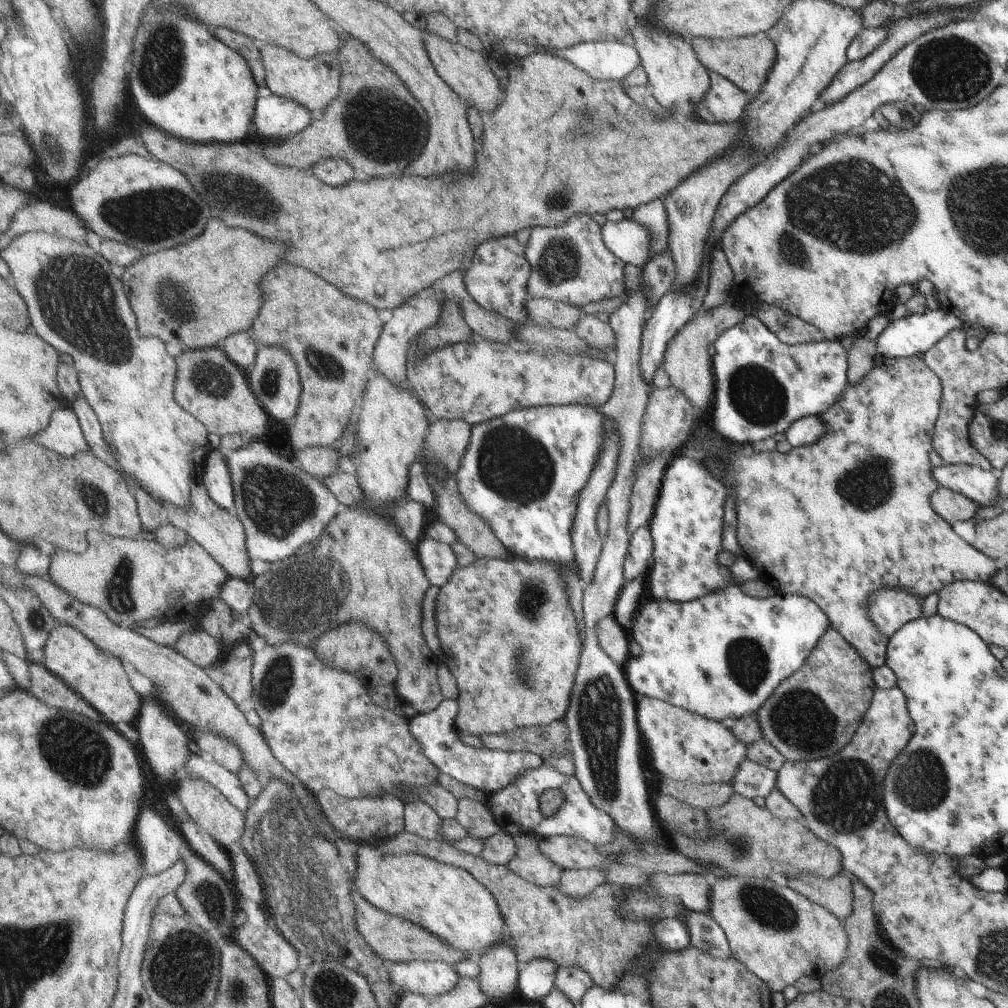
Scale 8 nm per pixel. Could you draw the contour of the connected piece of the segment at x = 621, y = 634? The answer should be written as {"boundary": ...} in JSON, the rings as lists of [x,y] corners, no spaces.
{"boundary":[[[604,617],[595,624],[595,634],[600,648],[605,651],[618,666],[624,666],[630,659],[628,644],[630,633],[626,632],[618,621]]]}

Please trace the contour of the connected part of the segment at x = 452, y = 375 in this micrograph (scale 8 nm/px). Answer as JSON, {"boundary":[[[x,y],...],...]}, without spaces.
{"boundary":[[[414,335],[409,340],[407,346],[407,359],[406,359],[406,376],[409,385],[412,386],[413,390],[418,399],[427,407],[427,410],[434,418],[438,419],[454,419],[459,421],[466,421],[466,424],[470,426],[479,425],[494,416],[502,416],[504,412],[512,412],[512,410],[518,410],[518,408],[528,408],[528,406],[548,406],[548,404],[570,404],[570,405],[594,405],[600,406],[605,402],[608,402],[612,389],[616,385],[616,369],[612,361],[608,359],[601,359],[600,357],[590,357],[588,355],[569,355],[563,352],[552,353],[552,354],[532,354],[532,352],[516,352],[512,350],[510,346],[506,344],[498,344],[498,342],[492,342],[488,339],[476,340],[476,337],[470,338],[468,341],[460,341],[459,343],[444,345],[438,347],[436,351],[430,351],[427,355],[423,355],[419,351],[419,340],[422,336]]]}

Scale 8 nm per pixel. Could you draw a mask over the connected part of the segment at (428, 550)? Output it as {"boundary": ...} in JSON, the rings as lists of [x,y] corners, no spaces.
{"boundary":[[[423,536],[415,549],[420,552],[418,558],[422,560],[422,568],[430,584],[444,586],[457,567],[456,556],[449,544]]]}

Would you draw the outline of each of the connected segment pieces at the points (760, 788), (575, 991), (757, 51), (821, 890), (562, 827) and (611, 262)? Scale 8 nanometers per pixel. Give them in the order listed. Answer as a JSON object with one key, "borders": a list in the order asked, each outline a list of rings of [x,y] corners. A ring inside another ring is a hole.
{"borders":[[[[742,759],[733,774],[730,789],[746,798],[756,796],[766,798],[767,794],[776,787],[777,772],[763,767],[750,759]]],[[[559,966],[555,970],[555,986],[577,1005],[593,987],[593,978],[581,966]]],[[[758,33],[745,37],[734,37],[732,39],[703,39],[694,37],[689,40],[696,50],[701,63],[710,72],[721,73],[723,77],[733,81],[738,88],[743,89],[750,97],[760,95],[764,90],[764,84],[776,64],[777,47],[768,33]]],[[[842,872],[833,878],[823,876],[802,875],[786,877],[787,885],[808,897],[811,901],[828,909],[840,921],[848,918],[854,908],[852,884],[854,881],[849,874]]],[[[542,764],[538,768],[523,773],[514,783],[506,788],[486,796],[488,808],[492,812],[501,830],[515,837],[533,835],[538,838],[553,836],[576,837],[595,847],[610,844],[618,834],[617,823],[607,813],[593,803],[576,776],[566,776],[558,772],[548,764]],[[546,790],[560,790],[562,805],[553,816],[544,816],[540,810],[540,796]]],[[[579,214],[571,216],[563,225],[559,225],[558,227],[534,227],[531,229],[531,232],[528,246],[525,248],[525,255],[532,265],[532,274],[529,276],[527,288],[530,299],[547,298],[550,300],[560,300],[560,302],[568,302],[572,306],[582,307],[590,304],[590,302],[598,302],[605,298],[609,300],[610,296],[620,296],[624,292],[624,280],[622,280],[622,264],[620,264],[620,259],[605,247],[602,241],[601,225],[593,219],[593,215]]]]}

